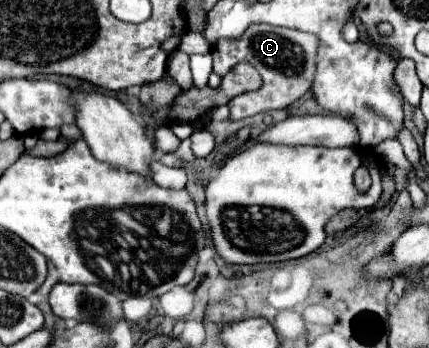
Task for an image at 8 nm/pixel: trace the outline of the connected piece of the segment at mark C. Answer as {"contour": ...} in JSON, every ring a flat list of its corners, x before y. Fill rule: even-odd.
{"contour":[[254,25,242,35,242,39,234,39,234,43,216,43,212,47,214,57,214,73,224,77,234,65,248,61,256,67,256,71,262,75,262,89,240,95,240,99,234,99,228,103,230,119,238,121,244,117,252,117,264,111,272,109,286,109,294,101,298,101,314,83,316,73,316,53,318,53,320,39,312,33,294,31,294,29,282,29,272,25]]}

